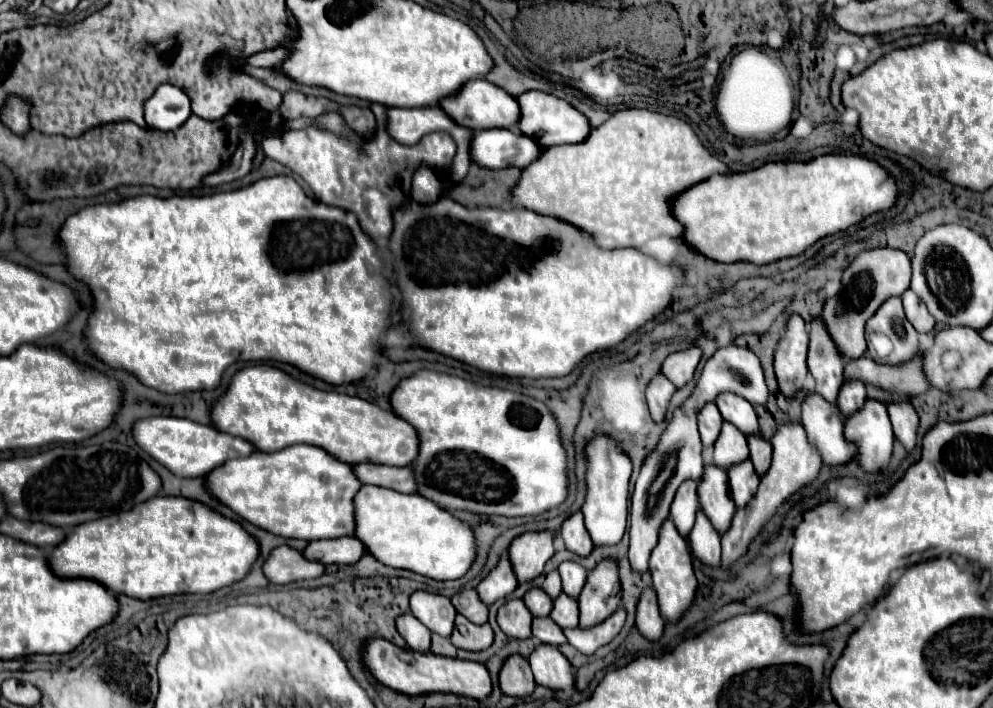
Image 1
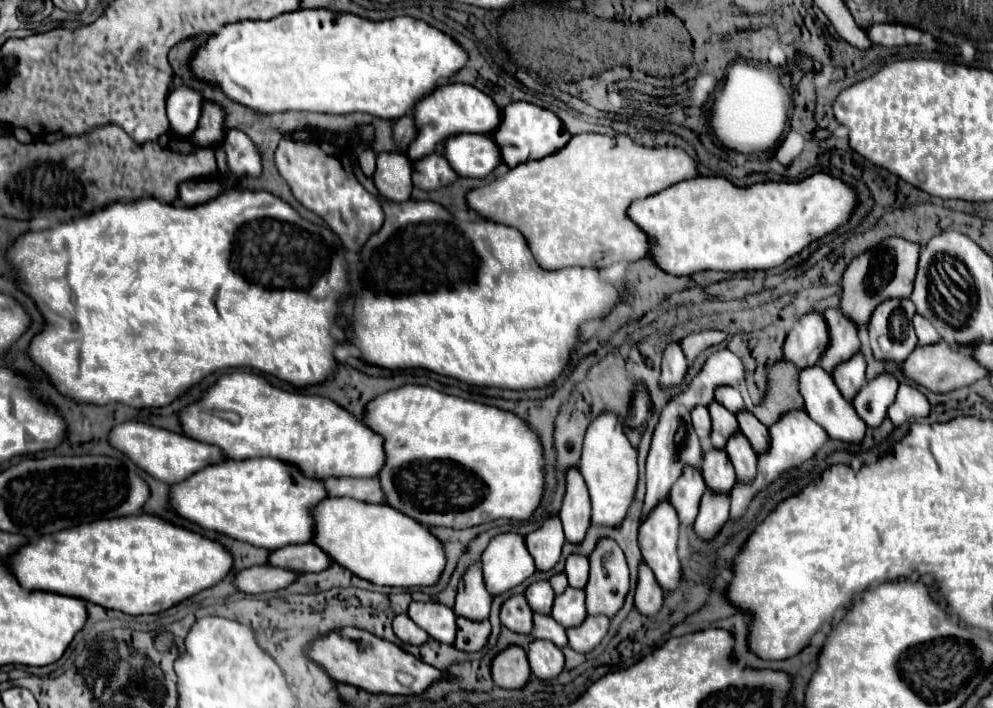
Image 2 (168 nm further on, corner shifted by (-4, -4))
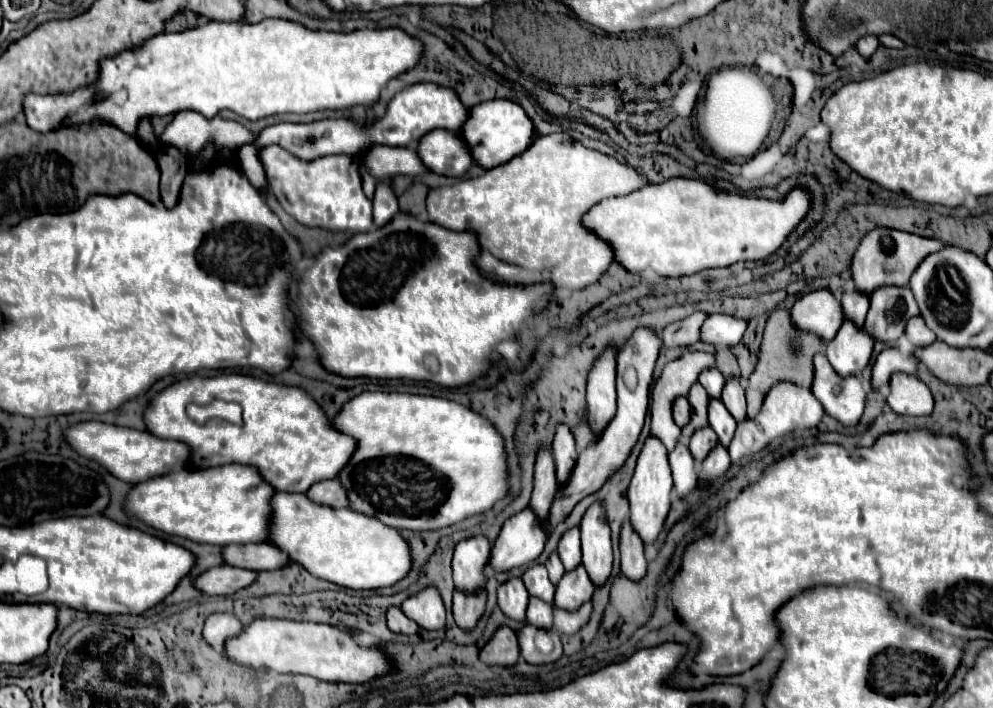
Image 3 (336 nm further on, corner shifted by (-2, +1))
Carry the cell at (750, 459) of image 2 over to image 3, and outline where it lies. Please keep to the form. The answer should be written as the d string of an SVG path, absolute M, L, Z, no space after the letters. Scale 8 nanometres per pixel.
M709 397L709 427L717 433L719 437L719 443L723 443L725 447L729 447L731 439L733 439L733 433L735 433L735 427L737 427L737 421L733 419L733 415L723 407L723 403L719 399L711 399Z

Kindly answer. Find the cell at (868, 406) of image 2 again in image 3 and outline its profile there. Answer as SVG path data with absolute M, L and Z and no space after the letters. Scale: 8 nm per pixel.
M885 349L879 357L877 357L877 361L875 361L875 365L873 365L873 379L871 379L871 389L879 389L879 385L881 383L885 383L885 381L889 381L889 377L893 375L893 373L911 373L911 375L915 375L917 373L917 367L919 367L919 361L915 359L915 355L913 353L909 353L909 355L905 355L905 353L901 353L899 349Z

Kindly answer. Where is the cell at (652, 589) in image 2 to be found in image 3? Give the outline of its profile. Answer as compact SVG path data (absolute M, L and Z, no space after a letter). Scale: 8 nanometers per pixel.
M629 519L623 521L619 545L621 545L621 571L629 579L639 581L647 573L647 559L643 555L643 541L631 527Z

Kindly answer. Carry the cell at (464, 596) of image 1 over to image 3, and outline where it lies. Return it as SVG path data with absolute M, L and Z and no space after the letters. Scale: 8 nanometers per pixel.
M483 535L463 539L455 545L453 581L457 589L475 591L479 587L485 587L487 581L485 565L489 559L489 551L491 551L491 543Z

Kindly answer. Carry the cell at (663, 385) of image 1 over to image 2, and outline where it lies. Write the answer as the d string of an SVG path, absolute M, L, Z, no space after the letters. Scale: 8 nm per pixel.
M669 344L667 350L663 352L663 370L659 376L659 386L663 386L663 388L681 386L685 374L687 374L687 362L681 352L681 346Z

